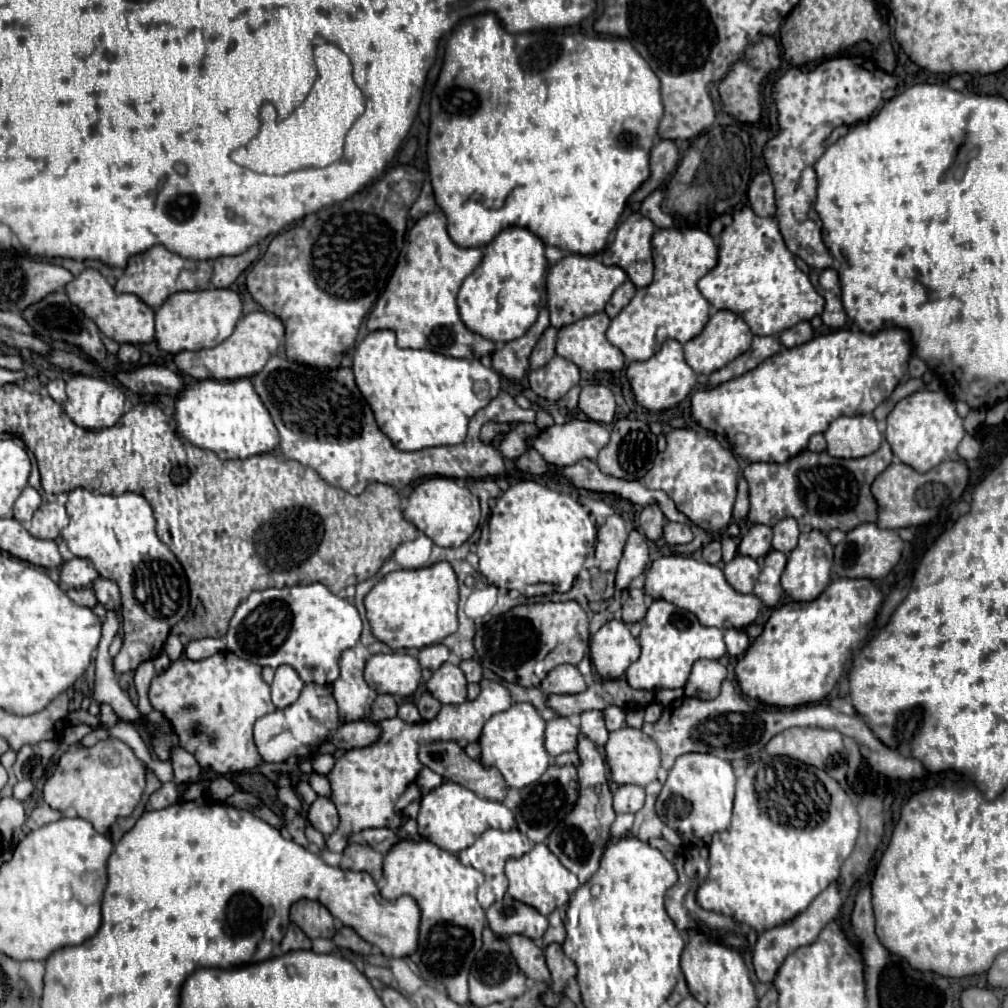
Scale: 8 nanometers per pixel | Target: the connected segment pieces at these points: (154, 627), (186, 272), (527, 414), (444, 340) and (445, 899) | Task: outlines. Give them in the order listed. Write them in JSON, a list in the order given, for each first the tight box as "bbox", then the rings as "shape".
[{"bbox":[40,488,189,674],"shape":[[[75,488],[73,492],[53,494],[47,498],[46,493],[40,491],[42,504],[45,502],[57,502],[65,506],[65,512],[69,514],[69,526],[61,532],[65,538],[69,550],[77,558],[87,558],[93,562],[97,572],[113,580],[121,590],[121,618],[123,618],[123,646],[121,652],[113,658],[113,668],[117,674],[123,674],[127,670],[135,670],[141,662],[153,660],[161,654],[163,644],[169,636],[169,630],[187,614],[189,610],[189,588],[187,578],[183,572],[183,566],[177,562],[175,554],[157,538],[155,534],[155,518],[151,512],[149,502],[133,492],[125,492],[121,496],[103,496],[89,492],[85,488]]]},{"bbox":[115,246,213,308],"shape":[[[153,246],[147,252],[129,258],[125,274],[115,284],[115,292],[117,294],[135,294],[147,306],[159,308],[167,300],[169,294],[175,294],[181,290],[205,290],[205,288],[209,288],[211,276],[213,276],[213,268],[209,262],[187,260],[187,258],[181,258],[179,254],[169,252],[165,246]]]},{"bbox":[253,356,535,496],"shape":[[[271,356],[265,368],[253,378],[253,388],[269,410],[275,428],[279,430],[279,448],[285,460],[297,460],[329,482],[353,496],[361,494],[369,484],[383,482],[395,488],[407,486],[425,476],[447,478],[489,478],[503,476],[505,464],[495,442],[483,442],[479,438],[481,426],[487,422],[535,422],[533,410],[517,406],[511,394],[499,392],[485,408],[481,408],[469,424],[467,442],[457,446],[435,446],[419,452],[401,452],[379,430],[373,412],[361,396],[351,368],[319,370],[305,364],[289,362],[281,356]]]},{"bbox":[367,210,495,358],"shape":[[[435,210],[408,231],[405,244],[398,258],[397,266],[405,254],[405,266],[397,276],[397,282],[389,284],[377,300],[375,308],[367,318],[369,332],[373,330],[393,330],[397,334],[399,348],[423,348],[439,352],[453,358],[481,358],[495,350],[491,340],[471,332],[459,318],[457,312],[457,290],[463,280],[477,268],[483,252],[479,248],[457,246],[445,228],[445,214]]]},{"bbox":[381,838,485,1006],"shape":[[[421,838],[421,840],[403,840],[403,844],[395,844],[391,852],[385,856],[385,868],[383,868],[383,886],[381,886],[381,896],[385,900],[395,900],[399,896],[411,896],[419,910],[421,910],[421,924],[419,924],[419,946],[411,954],[411,960],[417,964],[421,970],[421,978],[427,984],[443,984],[447,996],[459,1004],[459,1006],[469,1006],[471,1000],[467,996],[467,974],[469,968],[475,960],[475,954],[481,948],[481,932],[485,926],[485,912],[479,906],[475,892],[479,886],[485,884],[485,876],[459,862],[459,858],[447,850],[441,850],[433,842]]]}]

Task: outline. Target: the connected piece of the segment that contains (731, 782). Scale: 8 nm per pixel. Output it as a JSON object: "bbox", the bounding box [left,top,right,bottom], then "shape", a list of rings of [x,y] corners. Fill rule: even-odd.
{"bbox":[657,752,735,838],"shape":[[[689,752],[675,760],[675,766],[669,770],[669,778],[663,784],[663,790],[657,798],[657,816],[673,830],[687,830],[697,838],[711,836],[725,830],[731,824],[735,792],[735,774],[731,762],[717,758],[713,754]],[[677,798],[689,804],[689,812],[677,812]]]}

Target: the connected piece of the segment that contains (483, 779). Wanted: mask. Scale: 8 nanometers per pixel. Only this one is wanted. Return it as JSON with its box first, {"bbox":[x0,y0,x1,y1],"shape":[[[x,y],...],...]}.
{"bbox":[419,742,507,800],"shape":[[[429,742],[429,744],[421,744],[419,746],[419,762],[427,768],[431,768],[433,772],[437,772],[441,778],[463,784],[465,788],[473,790],[477,796],[487,796],[491,800],[503,800],[507,794],[507,788],[503,784],[503,778],[499,776],[499,772],[495,768],[483,768],[483,764],[479,760],[471,760],[465,750],[461,746],[457,746],[457,742]]]}

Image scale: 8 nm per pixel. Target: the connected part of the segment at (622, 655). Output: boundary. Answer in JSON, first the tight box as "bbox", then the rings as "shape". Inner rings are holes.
{"bbox":[591,620,639,678],"shape":[[[609,620],[591,636],[591,660],[599,676],[621,678],[639,660],[639,642],[631,636],[623,620]]]}

